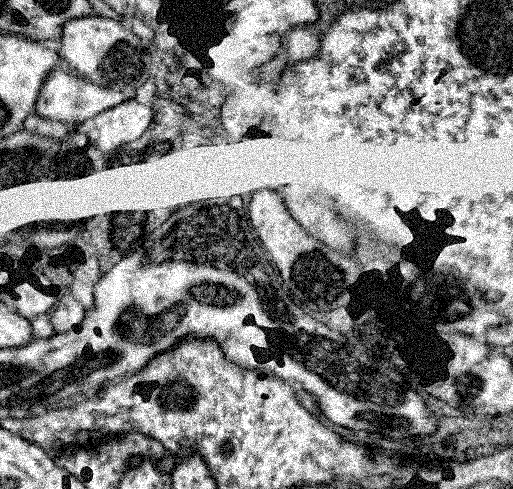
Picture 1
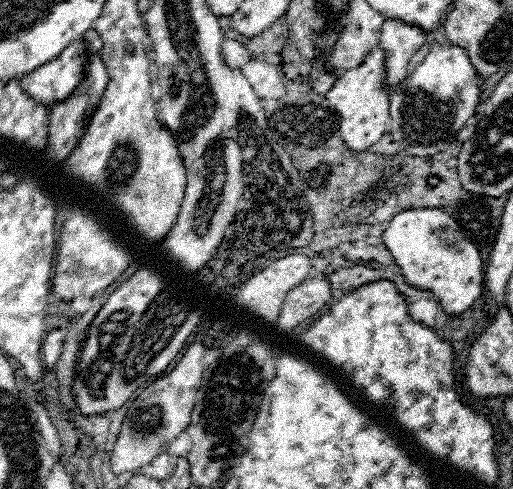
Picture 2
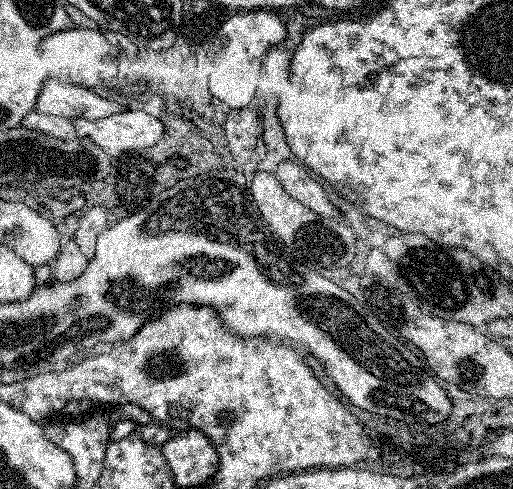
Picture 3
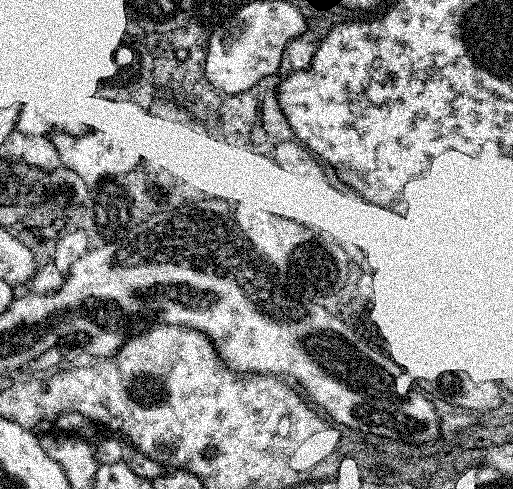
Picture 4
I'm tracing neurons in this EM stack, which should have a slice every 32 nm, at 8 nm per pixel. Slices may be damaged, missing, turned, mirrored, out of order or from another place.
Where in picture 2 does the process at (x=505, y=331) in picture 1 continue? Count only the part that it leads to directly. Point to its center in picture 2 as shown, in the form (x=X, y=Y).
(x=181, y=479)

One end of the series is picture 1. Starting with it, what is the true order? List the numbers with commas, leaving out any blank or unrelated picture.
1, 3, 4, 2

